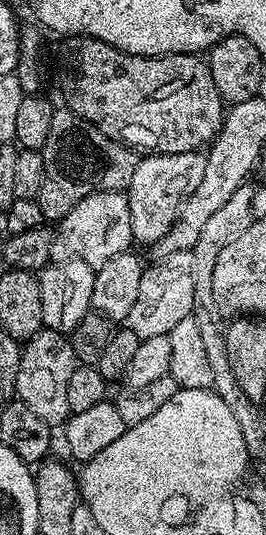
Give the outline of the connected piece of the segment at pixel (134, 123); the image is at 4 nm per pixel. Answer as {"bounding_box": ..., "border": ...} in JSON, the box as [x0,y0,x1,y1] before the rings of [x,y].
{"bounding_box":[63,35,225,155],"border":[[[88,35],[70,40],[63,55],[63,95],[72,112],[107,132],[113,139],[157,155],[176,155],[203,149],[223,128],[225,104],[213,85],[206,58],[190,55],[134,55]]]}

